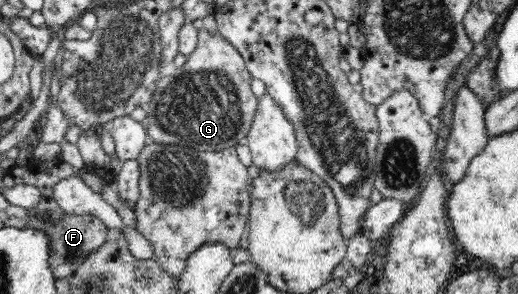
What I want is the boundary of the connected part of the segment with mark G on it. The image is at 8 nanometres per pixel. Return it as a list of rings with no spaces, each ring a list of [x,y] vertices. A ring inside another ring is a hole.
[[[202,28],[197,32],[197,48],[187,58],[188,61],[176,67],[170,76],[157,80],[156,94],[146,104],[148,116],[145,123],[152,143],[180,145],[200,152],[218,152],[243,144],[255,118],[258,98],[252,93],[252,76],[248,73],[242,55],[217,29],[211,35]]]

